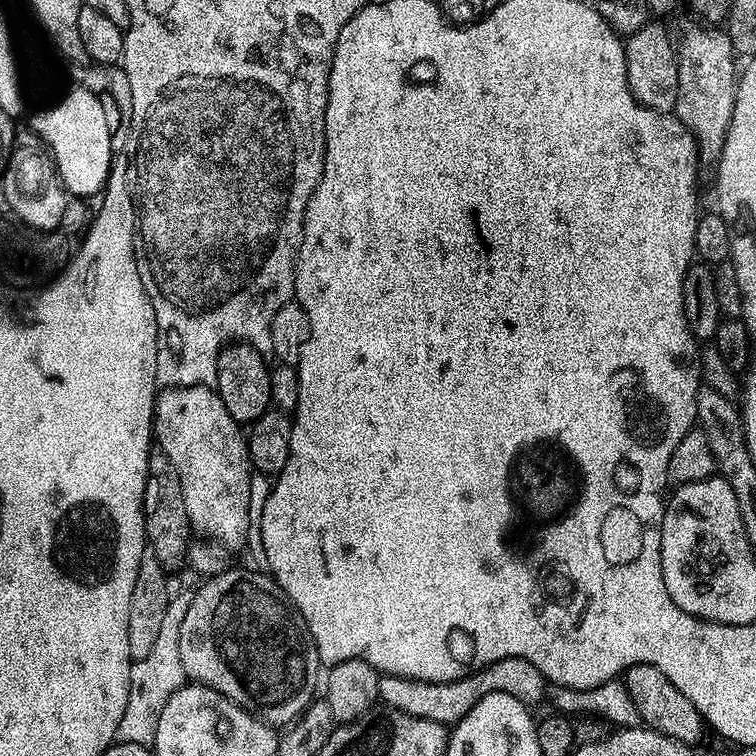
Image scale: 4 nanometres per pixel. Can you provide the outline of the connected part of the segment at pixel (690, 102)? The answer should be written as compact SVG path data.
M716 26L692 28L680 44L675 45L678 86L676 87L676 107L674 115L683 122L685 129L691 132L698 141L698 152L701 157L719 157L724 149L724 135L732 121L732 111L736 101L738 83L738 64L734 59L732 43L727 31Z

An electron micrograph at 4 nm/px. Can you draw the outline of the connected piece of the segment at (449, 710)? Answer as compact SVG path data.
M506 658L454 682L422 682L405 676L381 675L379 699L388 696L388 701L383 707L392 712L401 712L414 718L426 718L430 722L454 726L462 719L460 712L470 714L470 710L474 710L474 706L478 706L482 698L486 698L486 694L516 692L514 698L518 698L518 702L522 702L525 706L533 706L532 704L538 703L543 698L544 688L546 689L544 675L533 664L522 658Z

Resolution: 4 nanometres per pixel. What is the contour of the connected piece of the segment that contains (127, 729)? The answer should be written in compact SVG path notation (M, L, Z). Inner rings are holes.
M165 626L162 634L158 634L158 642L154 642L154 650L146 654L146 658L132 661L130 670L130 694L126 698L126 714L122 714L122 722L118 722L116 740L122 744L142 744L152 746L156 743L158 718L162 718L162 710L166 702L178 689L184 687L186 677L182 658L178 650L179 627Z

